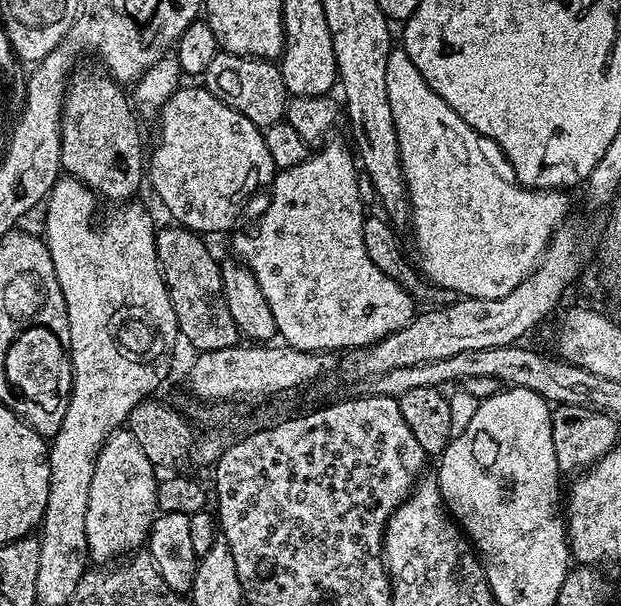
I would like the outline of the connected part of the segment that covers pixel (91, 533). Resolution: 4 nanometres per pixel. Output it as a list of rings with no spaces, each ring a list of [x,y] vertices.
[[[121,428],[113,432],[106,440],[106,444],[100,450],[100,455],[96,461],[94,468],[94,484],[90,486],[90,508],[86,510],[86,540],[88,541],[88,554],[91,561],[96,564],[108,564],[113,560],[123,559],[125,556],[131,555],[133,552],[139,551],[141,547],[148,541],[148,534],[152,531],[152,522],[157,516],[156,508],[156,484],[158,481],[157,467],[153,466],[150,460],[146,460],[146,452],[142,452],[142,448],[138,445],[138,440],[134,440],[134,436],[126,428]]]

